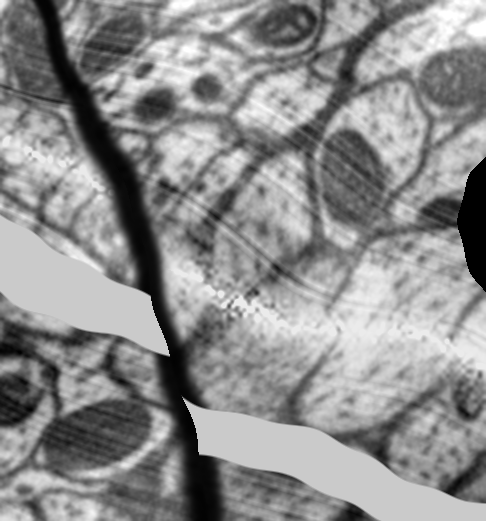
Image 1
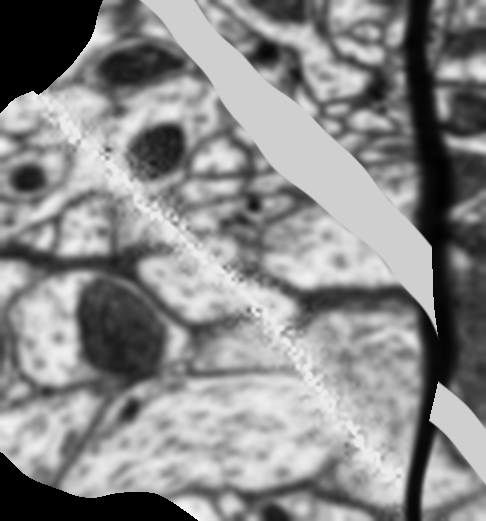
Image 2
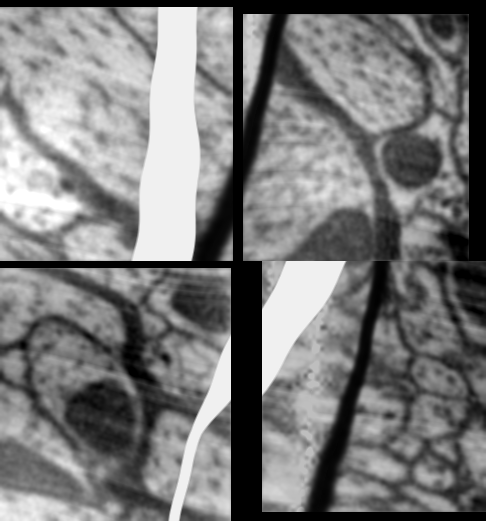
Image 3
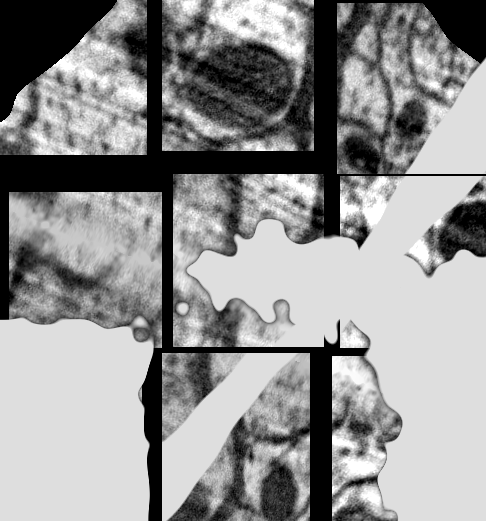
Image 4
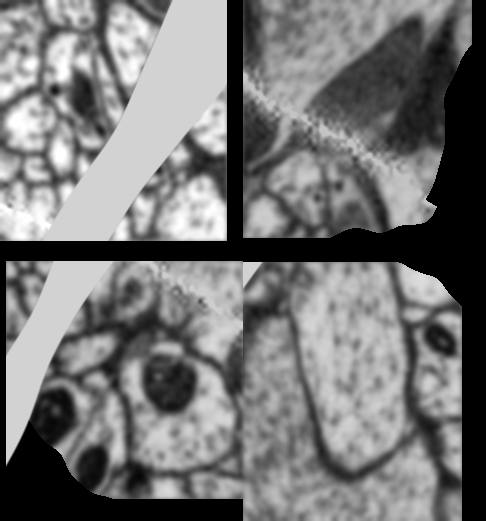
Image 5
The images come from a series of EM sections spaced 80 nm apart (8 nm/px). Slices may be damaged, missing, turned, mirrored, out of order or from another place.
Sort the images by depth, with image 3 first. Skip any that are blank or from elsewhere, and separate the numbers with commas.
3, 5, 1, 2, 4

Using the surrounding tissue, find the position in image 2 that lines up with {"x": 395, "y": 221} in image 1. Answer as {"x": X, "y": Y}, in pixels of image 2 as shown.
{"x": 119, "y": 388}

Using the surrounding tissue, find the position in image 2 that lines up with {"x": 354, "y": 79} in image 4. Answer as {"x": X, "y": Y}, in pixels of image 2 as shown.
{"x": 69, "y": 247}

